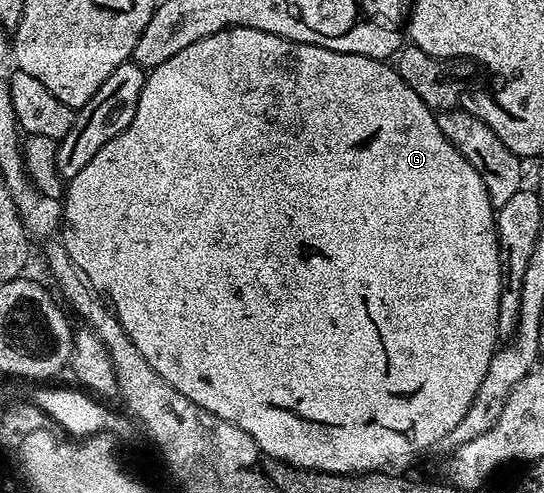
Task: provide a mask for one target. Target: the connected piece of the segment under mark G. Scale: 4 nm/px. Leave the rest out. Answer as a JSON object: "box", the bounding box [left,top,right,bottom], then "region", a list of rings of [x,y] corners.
{"box":[63,28,501,475],"region":[[[227,28],[227,29],[222,29],[222,30],[221,30],[221,31],[219,31],[219,32],[218,32],[218,33],[217,33],[217,34],[213,34],[213,35],[209,35],[209,36],[208,36],[208,37],[207,37],[207,38],[205,38],[205,39],[201,39],[201,40],[200,40],[200,41],[199,41],[199,42],[197,42],[197,43],[192,43],[192,45],[191,45],[191,47],[186,47],[186,48],[184,48],[184,49],[183,49],[183,51],[181,51],[181,52],[179,52],[179,53],[178,53],[178,54],[177,54],[177,55],[174,55],[174,56],[172,56],[172,57],[171,57],[171,59],[168,59],[168,61],[166,61],[166,62],[165,62],[165,63],[162,63],[162,64],[160,64],[160,65],[158,65],[158,66],[156,66],[156,67],[155,67],[155,68],[154,68],[154,69],[151,69],[151,70],[148,70],[148,73],[147,73],[147,76],[146,76],[146,78],[145,78],[145,86],[144,86],[144,87],[143,87],[143,91],[142,91],[142,92],[141,92],[141,94],[140,94],[140,95],[139,95],[139,103],[138,103],[138,104],[137,104],[137,106],[136,106],[136,107],[135,107],[135,119],[131,119],[131,123],[130,123],[130,124],[129,124],[129,126],[128,126],[128,127],[127,127],[127,128],[125,128],[125,129],[124,129],[124,131],[123,131],[123,132],[122,132],[122,133],[121,133],[121,134],[119,134],[119,135],[118,135],[118,137],[116,137],[116,138],[115,138],[115,139],[111,139],[111,143],[107,143],[107,144],[106,144],[106,145],[104,145],[104,146],[103,146],[103,148],[102,148],[102,149],[101,149],[101,150],[100,150],[100,151],[99,151],[99,155],[95,155],[95,159],[91,159],[91,163],[87,163],[87,167],[83,167],[83,171],[79,171],[79,175],[75,175],[75,176],[74,176],[74,177],[70,177],[70,178],[68,178],[68,181],[67,181],[67,188],[66,188],[66,189],[65,189],[65,190],[64,190],[64,193],[63,193],[63,237],[64,237],[64,233],[65,233],[65,238],[63,238],[63,244],[64,244],[64,246],[65,246],[65,250],[66,250],[66,251],[67,251],[67,255],[71,255],[71,259],[72,259],[72,260],[73,260],[73,262],[74,262],[74,263],[75,263],[75,264],[77,264],[77,265],[78,265],[78,267],[80,267],[80,269],[81,269],[81,270],[82,270],[82,271],[83,271],[83,272],[85,272],[85,274],[86,274],[86,275],[87,275],[87,279],[88,279],[88,280],[89,280],[89,281],[90,281],[90,282],[91,282],[91,284],[93,284],[93,287],[94,287],[94,289],[96,289],[96,290],[98,290],[98,291],[100,291],[100,292],[101,292],[101,293],[102,293],[102,294],[105,294],[105,295],[107,295],[107,297],[108,297],[108,300],[109,300],[109,301],[110,301],[110,302],[111,302],[111,308],[112,308],[112,310],[113,310],[113,312],[114,312],[114,313],[116,313],[116,315],[117,315],[117,318],[118,318],[118,319],[119,319],[119,323],[120,323],[120,324],[121,324],[121,326],[122,326],[122,327],[123,327],[123,331],[127,331],[127,335],[128,335],[128,336],[129,336],[129,338],[130,338],[130,339],[131,339],[131,343],[135,343],[135,347],[139,347],[139,355],[143,355],[143,359],[147,359],[147,363],[151,363],[151,367],[155,367],[155,371],[159,371],[159,375],[160,375],[160,376],[161,376],[161,377],[162,377],[162,378],[163,378],[163,379],[164,379],[164,380],[165,380],[165,381],[166,381],[166,382],[167,382],[167,383],[171,383],[171,387],[175,387],[175,391],[179,391],[179,395],[187,395],[187,399],[191,399],[191,403],[195,403],[195,404],[196,404],[196,405],[198,405],[198,406],[199,406],[199,407],[203,407],[203,411],[211,411],[211,415],[215,415],[215,416],[216,416],[216,417],[218,417],[218,418],[219,418],[219,419],[227,419],[227,423],[235,423],[235,424],[236,424],[236,425],[237,425],[237,426],[238,426],[238,427],[240,427],[240,429],[242,429],[242,430],[243,430],[243,431],[247,431],[247,435],[251,435],[251,439],[255,439],[255,443],[256,443],[256,444],[257,444],[257,447],[258,447],[258,449],[260,449],[260,450],[261,450],[261,452],[262,452],[262,454],[264,454],[264,456],[265,456],[265,457],[266,457],[266,458],[269,458],[269,457],[278,457],[278,458],[277,458],[277,459],[276,459],[276,460],[277,460],[277,461],[278,461],[278,462],[281,462],[281,463],[284,463],[284,464],[286,464],[286,465],[298,465],[298,466],[299,466],[299,467],[307,467],[307,468],[308,468],[308,469],[318,469],[318,470],[319,470],[319,471],[327,471],[327,472],[328,472],[328,473],[344,473],[344,474],[346,474],[346,475],[364,475],[364,474],[367,474],[367,473],[387,473],[387,472],[390,472],[390,471],[405,471],[405,470],[408,470],[408,469],[405,469],[405,468],[407,468],[407,467],[408,467],[408,465],[409,465],[409,464],[411,464],[411,463],[412,463],[412,461],[413,461],[413,460],[415,460],[415,459],[416,459],[416,457],[421,457],[421,456],[423,456],[423,455],[424,455],[424,453],[425,453],[425,452],[427,452],[427,451],[428,451],[428,449],[433,449],[433,448],[435,448],[435,447],[436,447],[436,445],[437,445],[437,444],[439,444],[439,443],[440,443],[440,441],[441,441],[441,440],[443,440],[443,439],[444,439],[444,437],[446,437],[446,438],[448,438],[448,437],[449,437],[449,436],[450,436],[450,435],[451,435],[451,434],[452,434],[452,433],[453,433],[453,432],[454,432],[454,431],[455,431],[455,427],[459,427],[459,419],[463,419],[463,415],[467,415],[467,407],[471,407],[471,385],[468,385],[468,383],[467,383],[467,382],[465,382],[465,381],[464,381],[464,379],[463,379],[463,378],[461,378],[461,377],[437,377],[437,378],[435,378],[435,379],[434,379],[434,381],[432,381],[432,379],[431,379],[431,378],[429,378],[429,377],[425,377],[425,378],[421,378],[421,377],[417,377],[417,378],[415,378],[415,379],[414,379],[414,381],[412,381],[412,379],[411,379],[411,378],[409,378],[409,373],[474,373],[474,375],[480,375],[480,374],[482,374],[482,373],[485,373],[485,372],[486,372],[486,371],[487,371],[487,367],[488,367],[488,366],[489,366],[489,364],[490,364],[490,363],[491,363],[491,359],[492,359],[492,358],[493,358],[493,355],[494,355],[494,353],[496,353],[496,352],[497,352],[497,350],[498,350],[498,348],[499,348],[499,334],[498,334],[498,331],[497,331],[497,320],[498,320],[498,319],[499,319],[499,295],[500,295],[500,294],[501,294],[501,252],[500,252],[500,251],[499,251],[499,243],[498,243],[498,242],[497,242],[497,219],[496,219],[496,216],[495,216],[495,208],[494,208],[494,206],[493,206],[493,203],[492,203],[492,201],[491,201],[491,199],[490,199],[490,198],[489,198],[489,195],[488,195],[488,191],[487,191],[487,187],[485,187],[485,186],[484,186],[484,183],[483,183],[483,179],[482,179],[482,178],[481,178],[481,176],[480,176],[480,175],[479,175],[479,171],[475,171],[475,167],[471,167],[471,163],[467,163],[467,159],[463,159],[463,155],[462,155],[462,154],[461,154],[461,152],[460,152],[460,151],[459,151],[459,150],[458,150],[458,149],[457,149],[457,148],[455,148],[455,147],[454,147],[454,146],[453,146],[453,145],[452,145],[452,144],[451,144],[451,142],[450,142],[450,141],[449,141],[449,140],[448,140],[448,139],[447,139],[447,135],[443,135],[443,131],[439,131],[439,123],[438,123],[438,122],[437,122],[437,119],[438,119],[438,114],[437,114],[437,113],[436,113],[436,112],[433,112],[433,111],[432,111],[432,110],[431,110],[431,109],[429,109],[429,107],[428,107],[428,105],[426,105],[426,103],[425,103],[425,102],[424,102],[424,101],[423,101],[423,99],[421,99],[421,98],[420,98],[420,97],[419,97],[419,95],[417,95],[417,94],[416,94],[416,93],[415,93],[415,91],[413,91],[413,90],[412,90],[412,89],[411,89],[411,87],[409,87],[409,86],[408,86],[408,85],[407,85],[407,83],[405,83],[405,82],[404,82],[404,81],[403,81],[403,79],[402,79],[402,78],[401,78],[401,77],[400,77],[400,75],[399,75],[399,74],[398,74],[398,73],[397,73],[397,71],[396,71],[396,68],[394,68],[394,66],[393,66],[393,65],[392,65],[392,64],[389,64],[389,63],[386,63],[386,62],[385,62],[385,61],[384,61],[384,60],[377,60],[377,59],[375,59],[375,58],[367,58],[367,57],[364,57],[364,56],[363,56],[363,55],[359,55],[359,54],[341,54],[341,53],[340,53],[340,52],[339,52],[339,51],[335,51],[335,50],[329,50],[329,49],[326,49],[326,48],[325,48],[325,47],[324,47],[324,46],[323,46],[323,45],[322,45],[322,44],[321,44],[321,43],[318,43],[318,44],[309,44],[309,43],[307,43],[307,42],[303,42],[303,41],[301,41],[301,40],[300,40],[300,39],[292,39],[292,40],[289,40],[289,39],[287,39],[287,38],[281,38],[281,37],[280,37],[280,36],[279,36],[279,35],[273,35],[273,34],[268,34],[268,33],[267,33],[267,31],[259,31],[259,30],[253,30],[253,29],[244,29],[244,28]]]}

